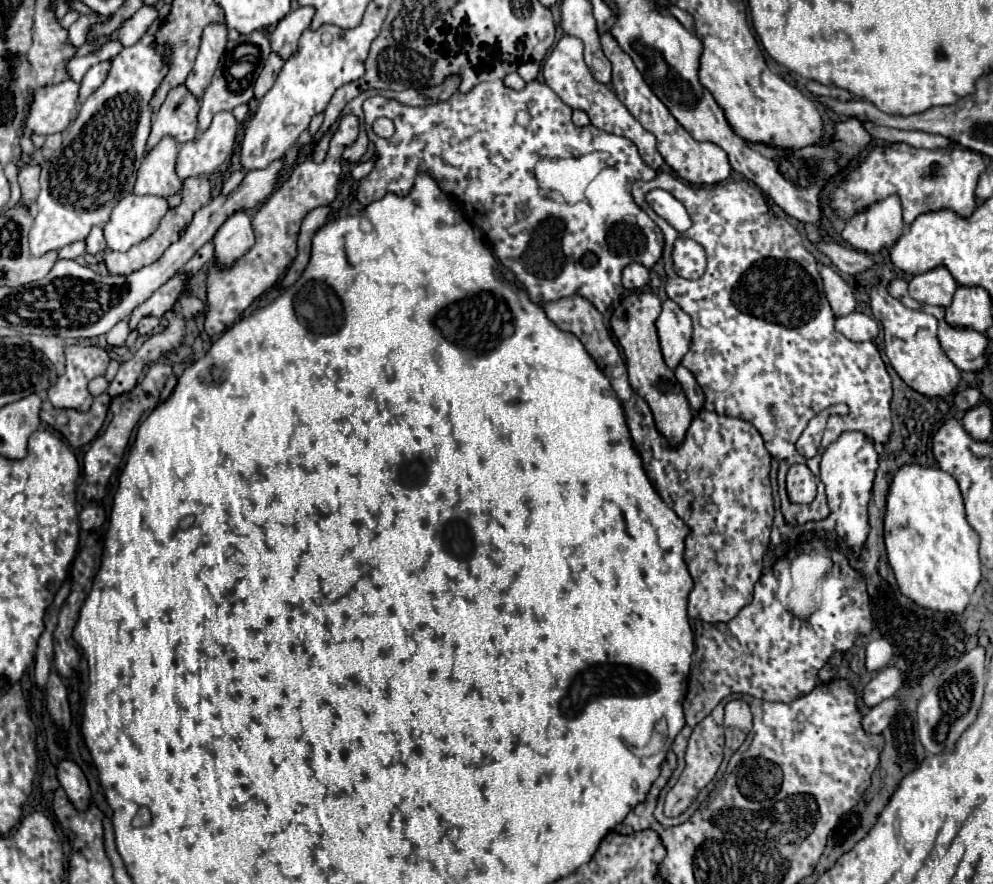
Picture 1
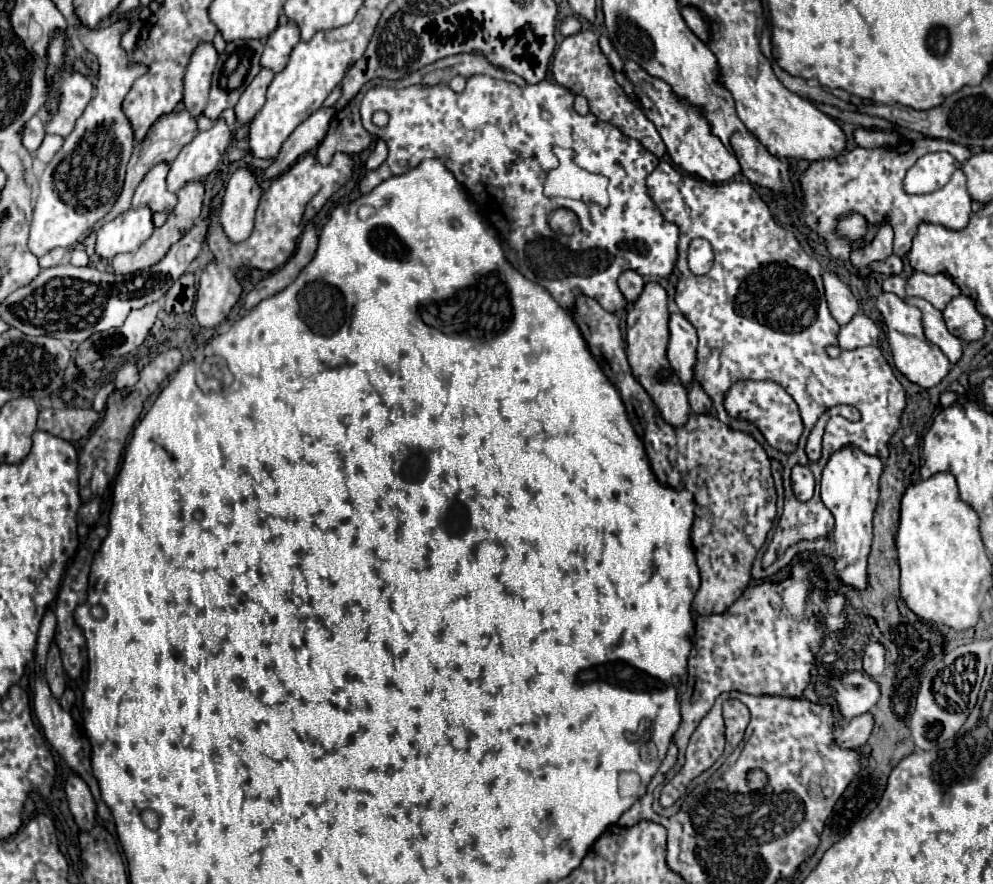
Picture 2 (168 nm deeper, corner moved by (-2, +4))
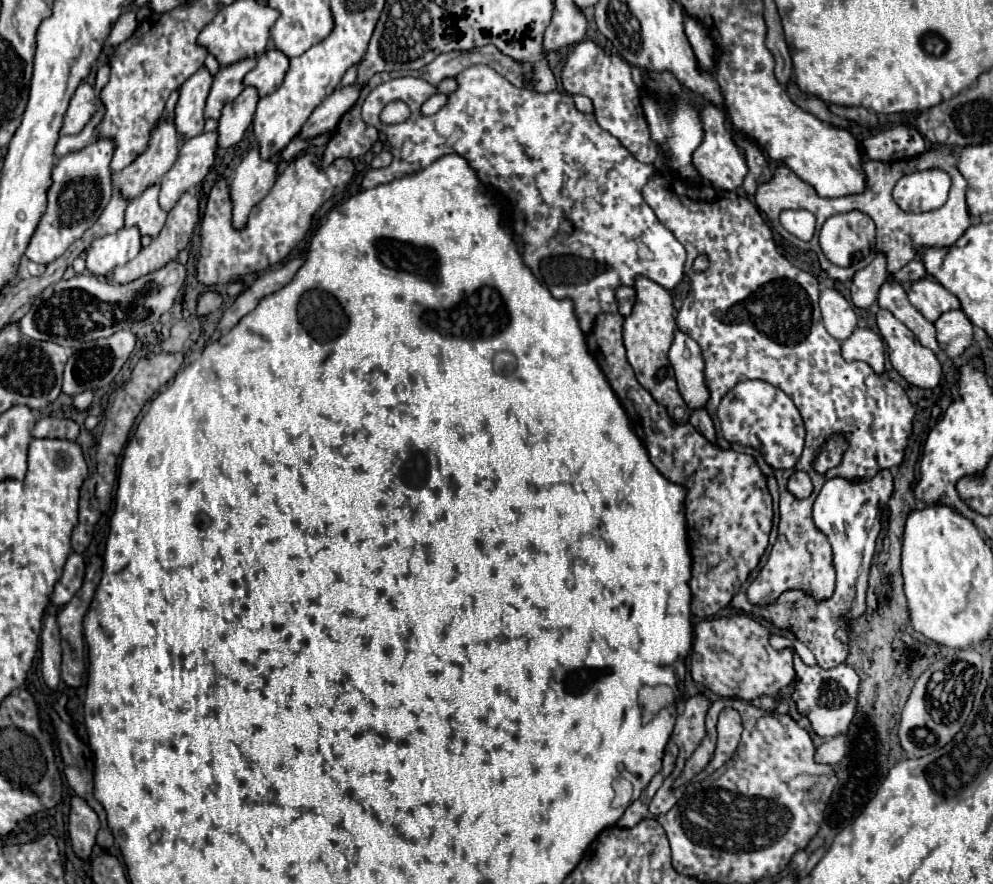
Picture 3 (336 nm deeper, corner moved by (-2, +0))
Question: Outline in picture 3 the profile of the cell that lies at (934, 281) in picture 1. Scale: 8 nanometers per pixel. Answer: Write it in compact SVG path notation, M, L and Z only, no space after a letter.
M928 276L910 286L908 300L930 322L936 322L948 310L960 308L960 300L952 292L948 292L940 282Z

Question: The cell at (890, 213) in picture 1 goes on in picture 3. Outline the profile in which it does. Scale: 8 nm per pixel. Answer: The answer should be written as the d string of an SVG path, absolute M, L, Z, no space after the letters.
M882 252L876 254L876 258L862 270L858 270L852 278L852 302L858 308L868 308L882 286L886 282L888 270L886 270L886 256Z

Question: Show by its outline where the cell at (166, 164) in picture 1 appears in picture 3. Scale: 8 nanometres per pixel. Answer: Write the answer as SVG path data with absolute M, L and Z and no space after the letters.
M154 184L148 186L140 196L130 200L126 208L126 226L134 224L140 228L142 234L158 236L168 216L168 212L162 210L158 204L158 192L160 192L160 184Z

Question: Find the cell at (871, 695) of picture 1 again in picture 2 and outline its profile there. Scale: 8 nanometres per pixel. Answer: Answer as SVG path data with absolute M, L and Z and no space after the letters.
M836 672L828 686L834 690L834 700L840 716L854 718L868 712L878 702L878 684L862 672Z

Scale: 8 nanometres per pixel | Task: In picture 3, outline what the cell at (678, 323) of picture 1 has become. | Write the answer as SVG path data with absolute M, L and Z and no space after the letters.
M676 330L668 358L676 374L678 390L688 408L702 408L708 400L708 388L704 384L704 362L700 346L688 334Z

